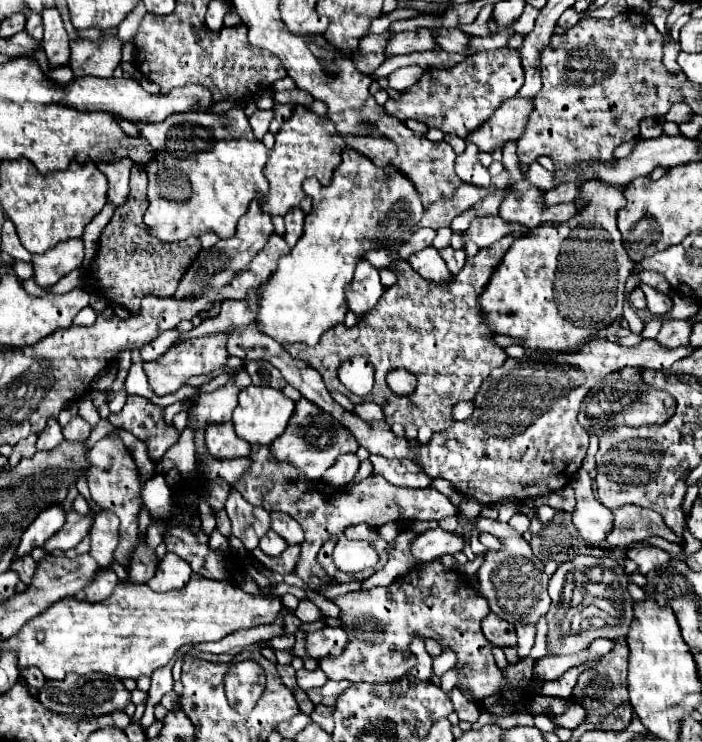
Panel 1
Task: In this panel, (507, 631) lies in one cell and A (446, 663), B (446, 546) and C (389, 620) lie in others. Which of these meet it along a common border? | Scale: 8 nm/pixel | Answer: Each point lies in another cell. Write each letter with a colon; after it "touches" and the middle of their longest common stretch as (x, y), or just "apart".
A: apart
B: apart
C: touches (482, 631)

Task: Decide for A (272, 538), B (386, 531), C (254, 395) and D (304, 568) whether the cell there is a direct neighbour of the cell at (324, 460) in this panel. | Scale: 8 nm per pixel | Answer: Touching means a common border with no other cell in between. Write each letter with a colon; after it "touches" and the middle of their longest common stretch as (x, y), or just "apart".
A: apart
B: apart
C: touches (286, 425)
D: touches (295, 469)

